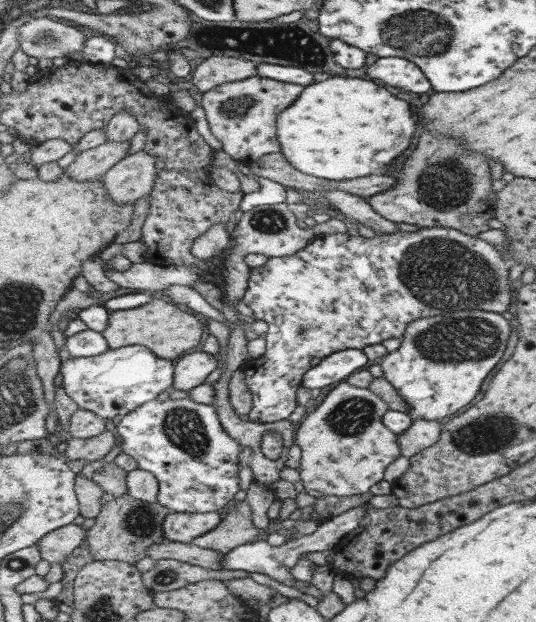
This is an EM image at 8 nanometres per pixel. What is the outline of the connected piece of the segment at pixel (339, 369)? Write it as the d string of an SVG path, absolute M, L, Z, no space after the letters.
M362 349L341 350L332 356L323 358L314 368L304 374L302 386L311 388L326 388L334 382L342 383L354 373L362 371L368 364L368 356Z

